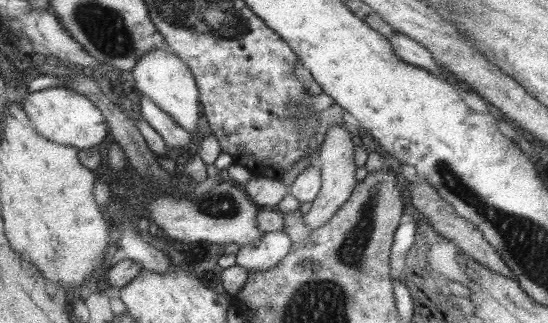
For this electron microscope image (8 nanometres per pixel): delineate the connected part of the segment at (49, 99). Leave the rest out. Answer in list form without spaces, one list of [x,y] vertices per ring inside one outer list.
[[[63,87],[27,93],[23,97],[21,108],[31,122],[33,130],[47,141],[58,145],[71,146],[77,149],[93,148],[104,140],[108,132],[103,116],[93,106],[93,103],[83,95]]]

